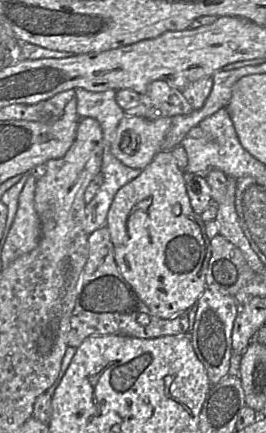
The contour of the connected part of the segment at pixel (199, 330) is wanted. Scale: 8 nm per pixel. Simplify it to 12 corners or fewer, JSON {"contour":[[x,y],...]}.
{"contour":[[207,287],[187,312],[188,337],[211,385],[230,373],[240,307]]}

